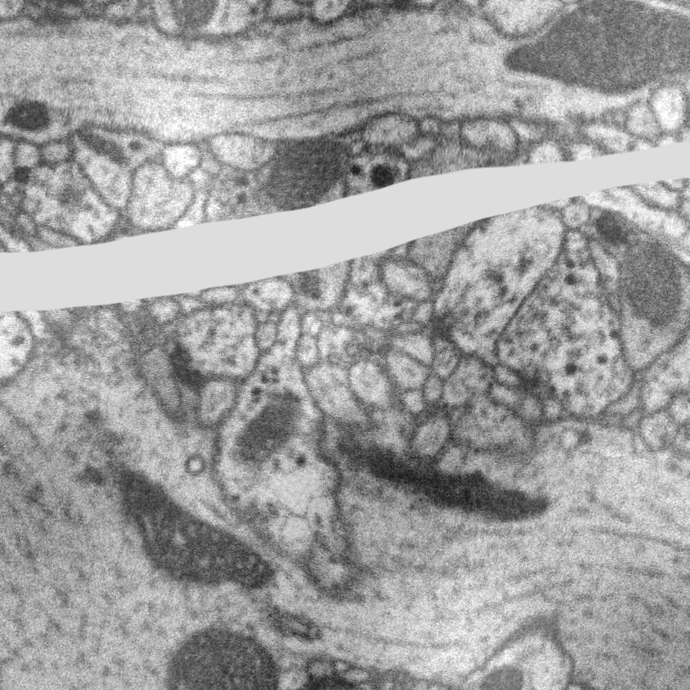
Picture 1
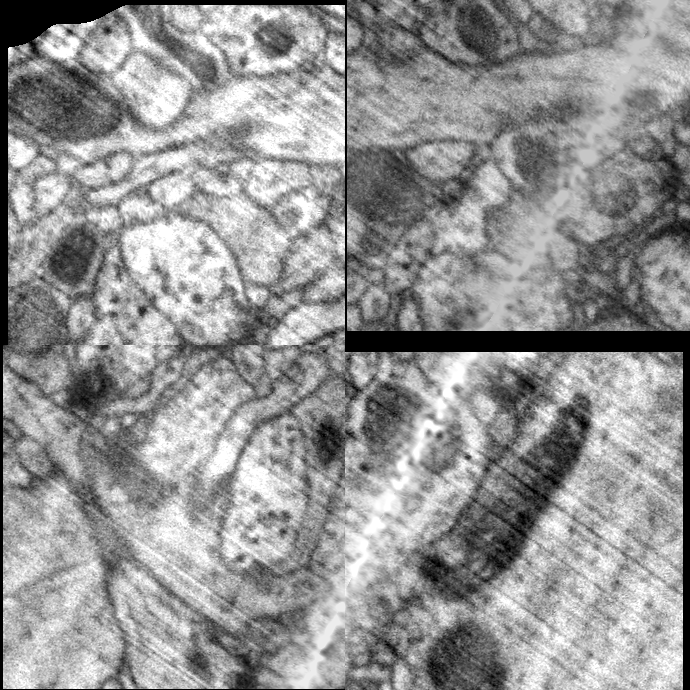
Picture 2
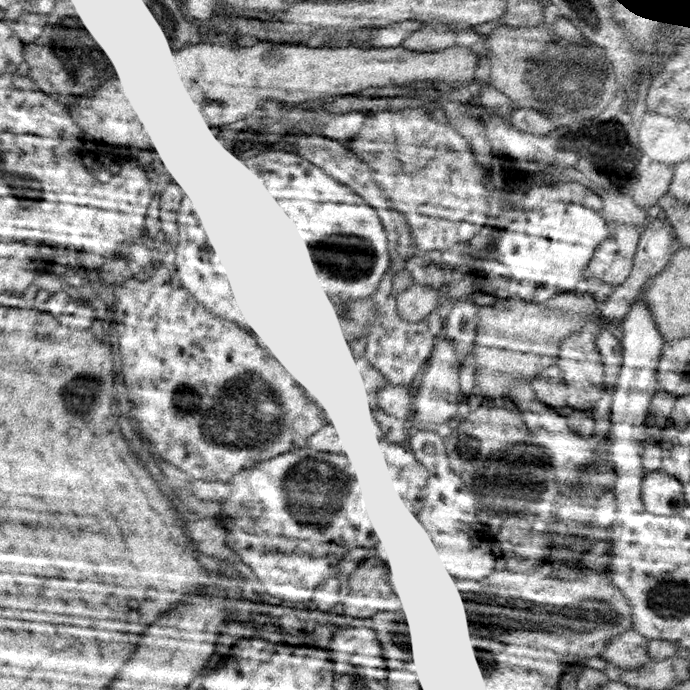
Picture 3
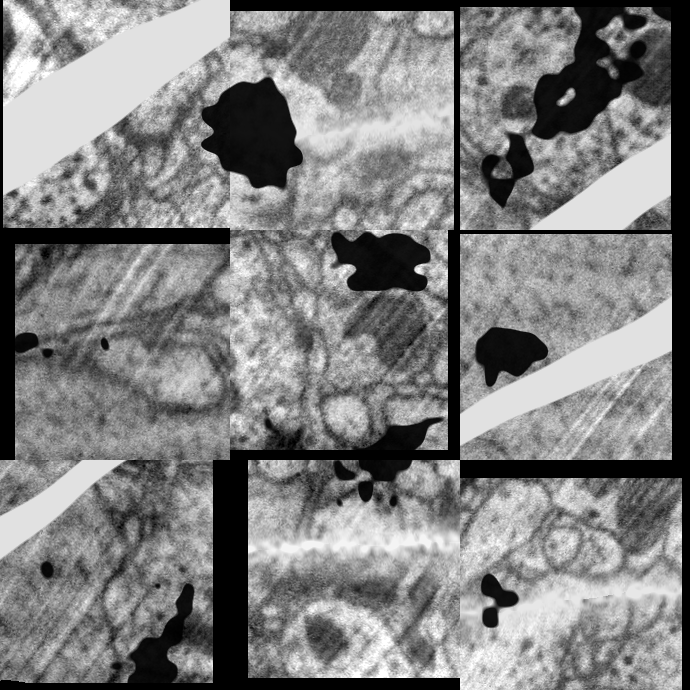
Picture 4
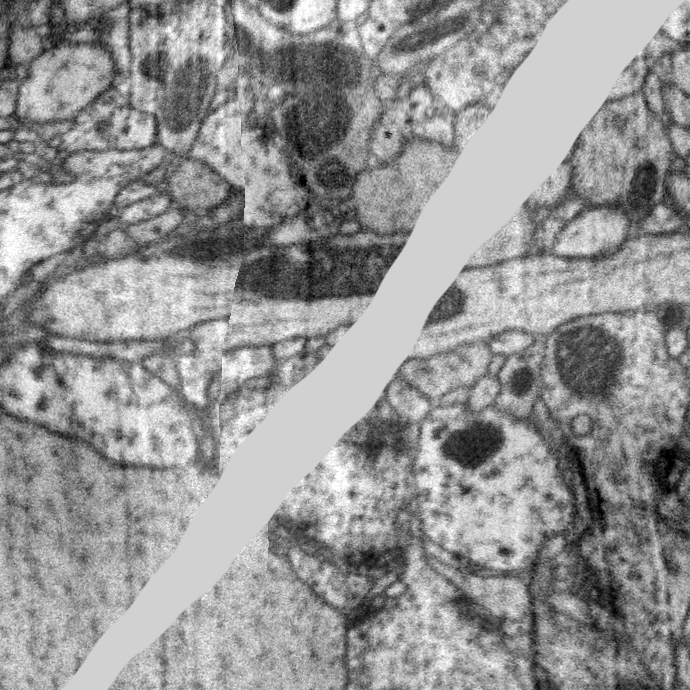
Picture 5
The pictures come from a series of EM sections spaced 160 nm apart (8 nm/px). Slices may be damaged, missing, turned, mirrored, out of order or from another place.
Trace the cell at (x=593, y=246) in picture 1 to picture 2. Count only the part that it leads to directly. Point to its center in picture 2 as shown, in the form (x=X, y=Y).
(x=81, y=316)

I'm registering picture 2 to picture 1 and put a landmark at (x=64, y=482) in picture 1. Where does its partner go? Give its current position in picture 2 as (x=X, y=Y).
(x=626, y=451)

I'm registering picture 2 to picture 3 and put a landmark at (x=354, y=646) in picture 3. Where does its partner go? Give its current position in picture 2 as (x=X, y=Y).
(x=582, y=216)

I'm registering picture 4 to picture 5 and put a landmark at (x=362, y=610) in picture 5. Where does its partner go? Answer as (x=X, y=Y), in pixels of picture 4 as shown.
(x=136, y=508)

